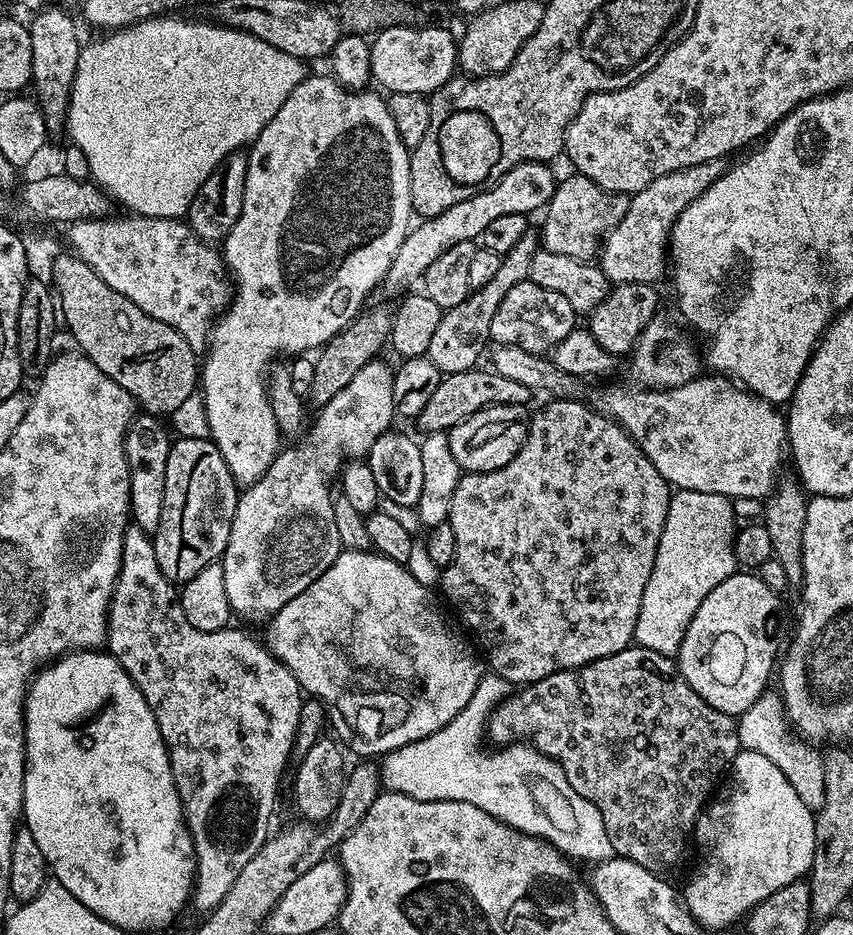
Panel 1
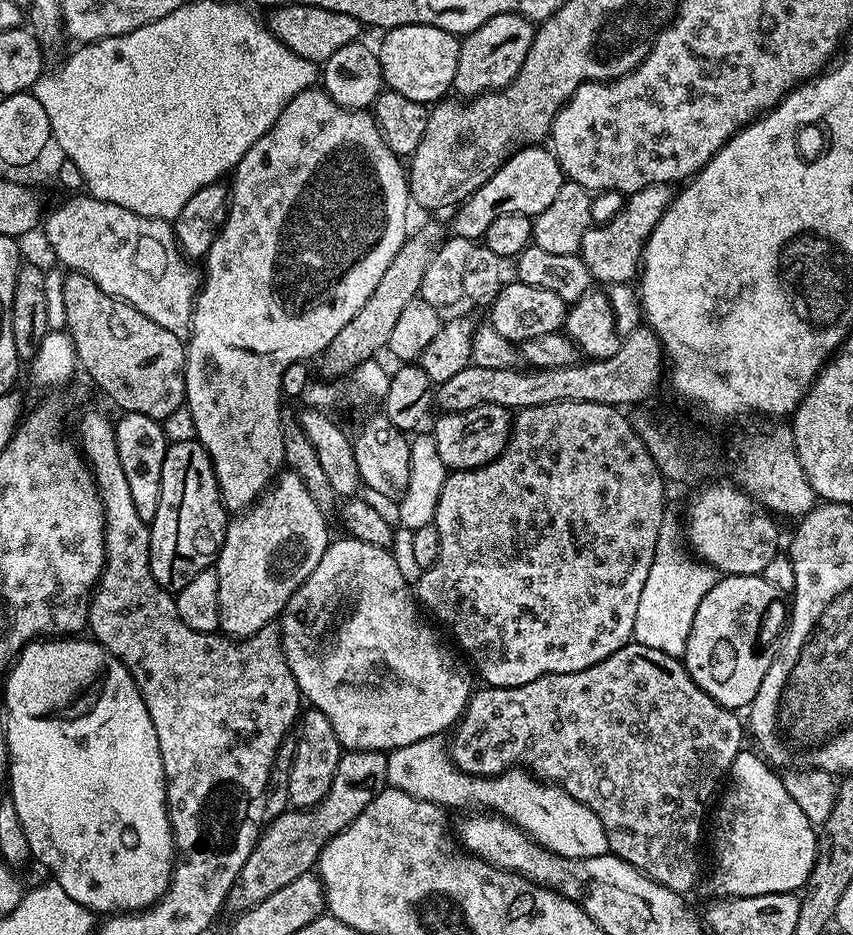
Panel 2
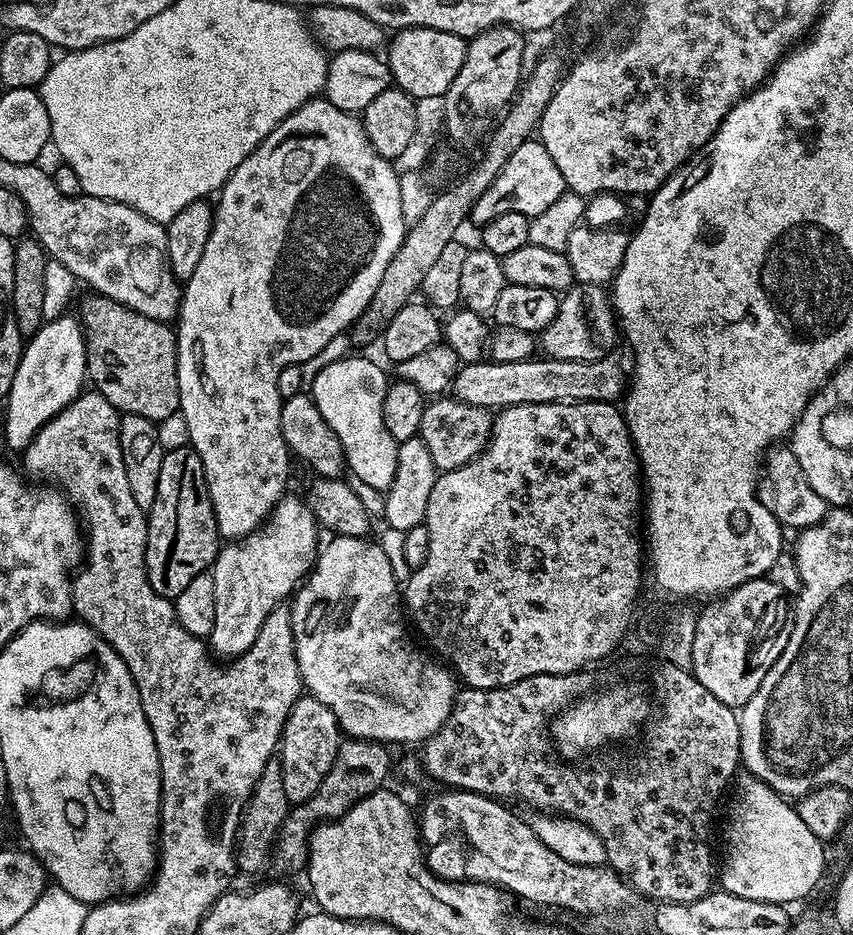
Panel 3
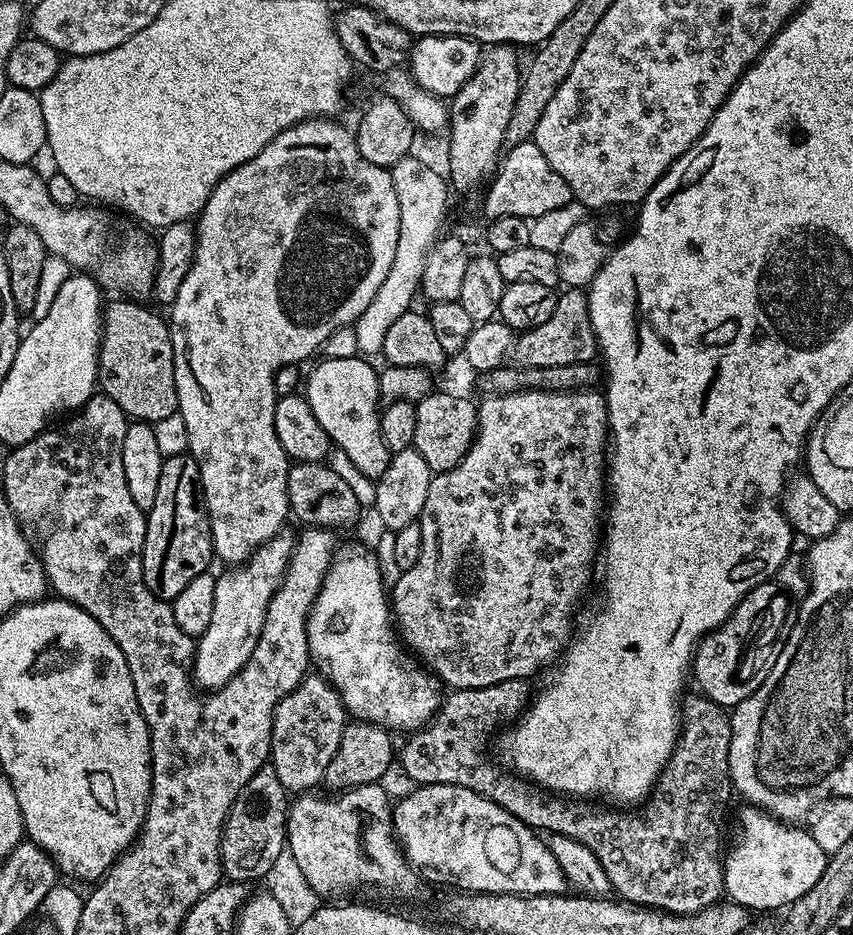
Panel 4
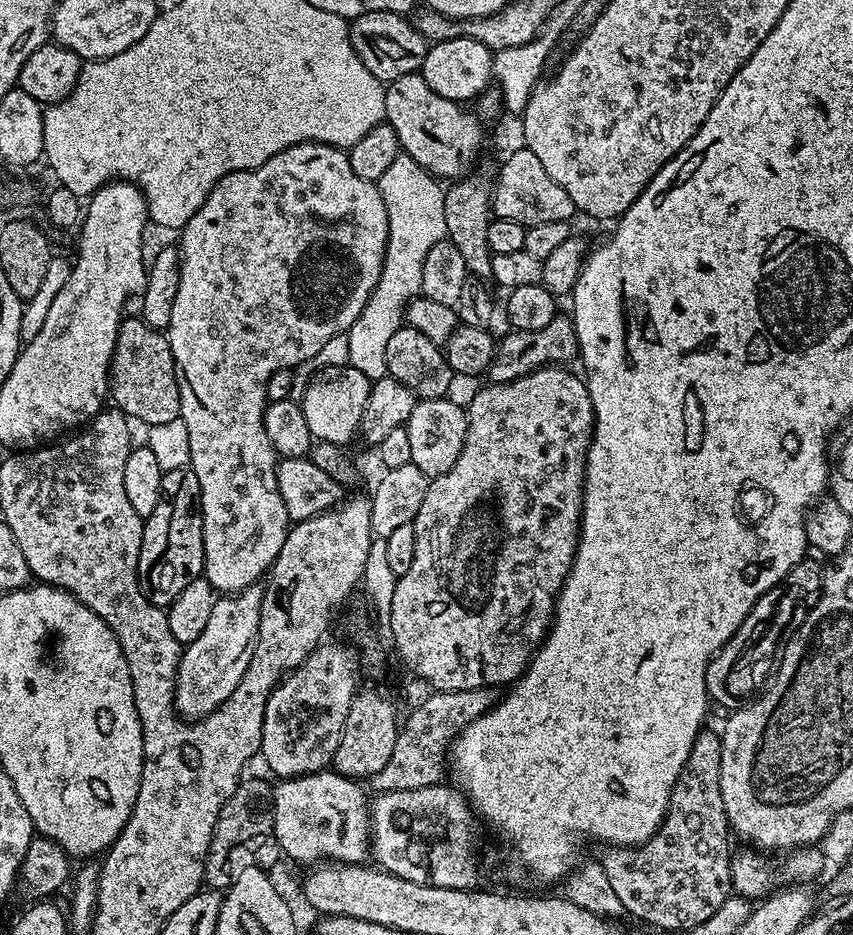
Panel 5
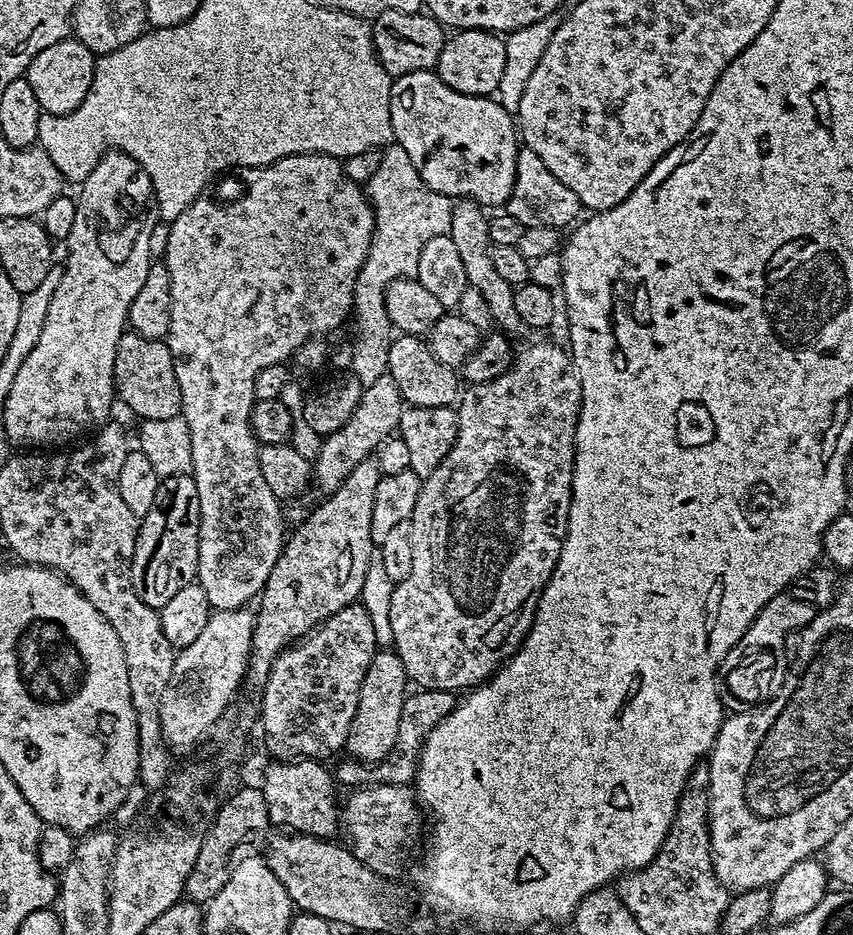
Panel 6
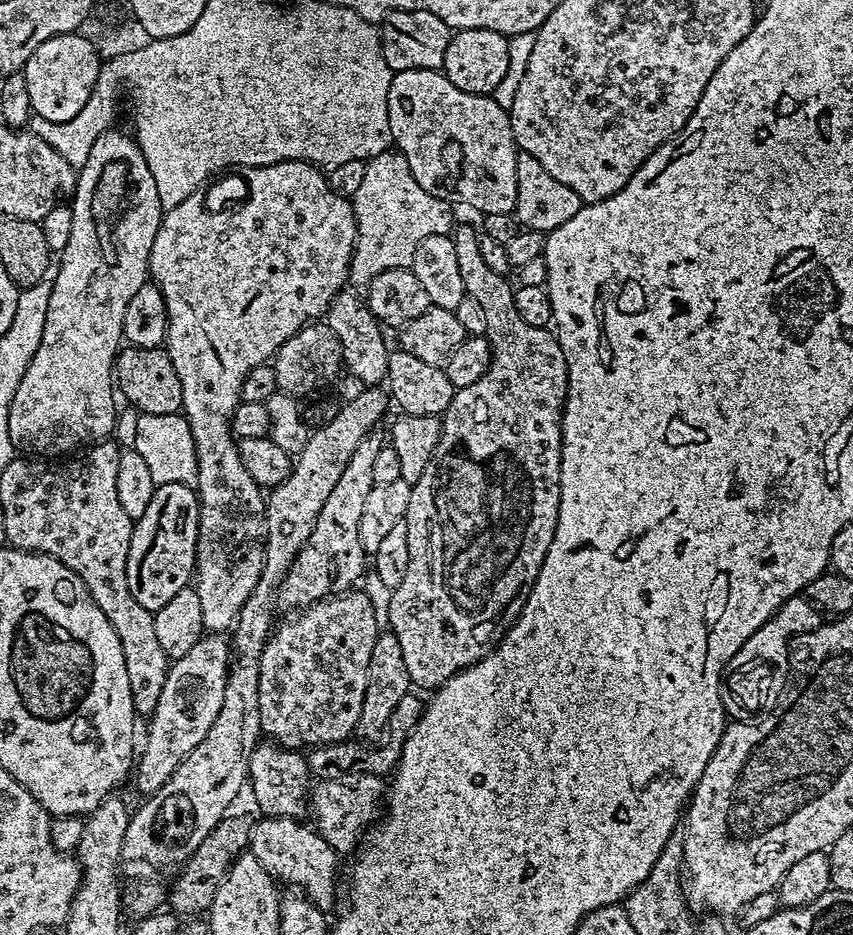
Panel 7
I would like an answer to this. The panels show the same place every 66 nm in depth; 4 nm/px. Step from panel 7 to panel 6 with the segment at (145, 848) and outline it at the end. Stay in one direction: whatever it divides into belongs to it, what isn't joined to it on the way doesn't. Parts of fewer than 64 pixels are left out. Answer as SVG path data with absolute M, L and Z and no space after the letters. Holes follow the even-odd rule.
M386 374L378 382L369 383L360 393L358 406L354 414L338 430L323 437L320 441L320 453L314 461L314 484L321 488L321 493L337 492L342 482L358 466L358 462L369 459L379 448L382 441L389 439L400 427L400 415L406 405L400 399L398 386Z

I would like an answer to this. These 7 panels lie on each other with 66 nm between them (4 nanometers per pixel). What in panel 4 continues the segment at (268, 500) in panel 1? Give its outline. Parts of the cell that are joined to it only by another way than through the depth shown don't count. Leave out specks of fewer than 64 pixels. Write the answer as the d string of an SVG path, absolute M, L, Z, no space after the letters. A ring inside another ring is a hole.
M278 535L263 544L242 566L224 570L228 572L216 576L210 626L206 626L204 633L195 641L196 655L192 657L190 676L197 689L215 690L226 686L226 682L230 682L230 678L234 678L234 674L238 674L238 670L246 666L250 654L254 654L270 598L274 598L274 594L280 589L288 569L293 543L291 535Z

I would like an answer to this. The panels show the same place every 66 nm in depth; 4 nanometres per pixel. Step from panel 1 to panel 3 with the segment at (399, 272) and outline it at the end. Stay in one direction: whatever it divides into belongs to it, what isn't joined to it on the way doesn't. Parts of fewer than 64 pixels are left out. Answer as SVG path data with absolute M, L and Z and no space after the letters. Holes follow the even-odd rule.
M531 138L518 147L498 174L498 178L494 178L494 182L490 182L490 186L478 198L478 202L474 202L470 220L471 223L476 223L476 226L482 226L490 222L490 218L498 218L498 214L511 212L526 214L531 218L542 214L546 206L558 202L558 198L562 198L564 191L566 191L564 179L558 171L558 166L554 166L554 158L546 154L546 146L541 144L539 139Z

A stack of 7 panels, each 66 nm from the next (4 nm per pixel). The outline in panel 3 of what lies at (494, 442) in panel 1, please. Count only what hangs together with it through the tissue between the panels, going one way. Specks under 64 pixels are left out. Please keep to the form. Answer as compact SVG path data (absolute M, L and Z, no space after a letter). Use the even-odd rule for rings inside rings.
M436 398L424 405L418 435L422 442L426 442L434 466L440 472L449 472L468 464L484 449L492 436L493 419L493 413L487 408L470 406L455 398Z

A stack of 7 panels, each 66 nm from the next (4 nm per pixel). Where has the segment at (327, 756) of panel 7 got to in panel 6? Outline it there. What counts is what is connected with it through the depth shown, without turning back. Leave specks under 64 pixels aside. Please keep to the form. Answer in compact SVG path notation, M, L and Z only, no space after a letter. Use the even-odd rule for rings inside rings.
M416 690L404 697L402 719L398 721L398 739L394 742L394 750L386 754L384 760L377 764L362 764L359 760L344 758L337 768L334 768L334 779L337 785L367 786L369 784L402 784L411 785L416 779L416 765L420 763L420 748L424 739L446 718L456 707L457 697L450 692L429 692Z

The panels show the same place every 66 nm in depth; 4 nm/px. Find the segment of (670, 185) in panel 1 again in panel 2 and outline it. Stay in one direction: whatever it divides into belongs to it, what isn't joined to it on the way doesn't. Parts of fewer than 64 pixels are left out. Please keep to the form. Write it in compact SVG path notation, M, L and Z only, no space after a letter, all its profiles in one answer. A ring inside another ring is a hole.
M651 184L642 190L631 193L624 204L624 209L613 220L605 224L589 226L580 239L579 257L584 261L591 279L601 285L620 283L628 284L634 273L639 271L642 263L644 244L648 235L654 230L658 218L662 216L674 195L673 189L667 184ZM621 252L621 256L620 256ZM621 268L621 272L620 272ZM632 276L632 279L630 279Z

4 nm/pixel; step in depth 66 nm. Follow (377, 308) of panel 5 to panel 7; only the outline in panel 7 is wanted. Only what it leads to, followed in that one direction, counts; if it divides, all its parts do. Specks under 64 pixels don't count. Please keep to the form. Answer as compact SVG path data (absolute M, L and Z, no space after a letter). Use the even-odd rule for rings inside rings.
M389 150L372 157L365 163L362 183L350 198L352 209L355 212L356 222L356 249L352 253L351 266L348 269L349 285L356 290L367 289L376 275L390 271L390 269L411 269L414 253L418 245L425 238L435 234L449 235L454 228L453 205L447 200L434 198L426 193L422 186L415 181L410 173L410 164L399 150Z

